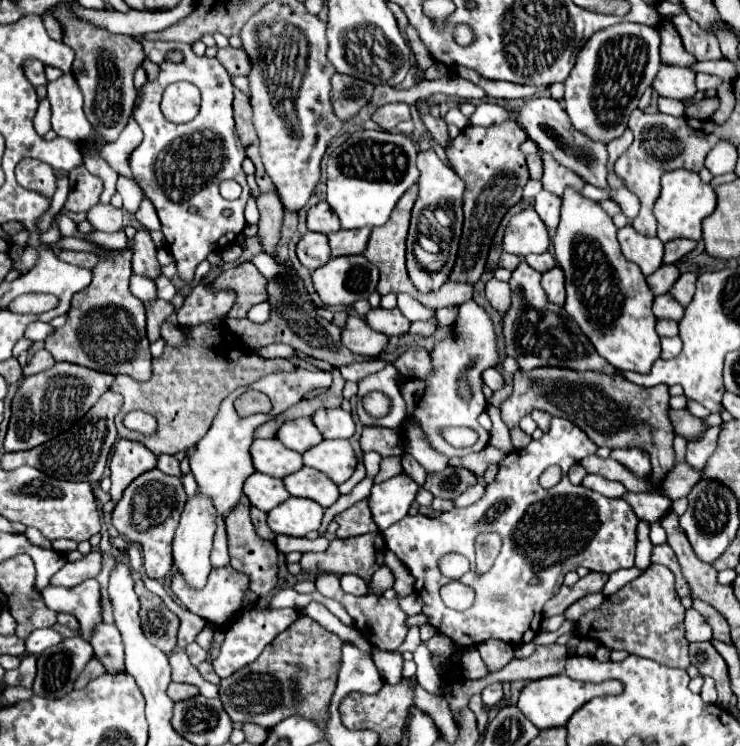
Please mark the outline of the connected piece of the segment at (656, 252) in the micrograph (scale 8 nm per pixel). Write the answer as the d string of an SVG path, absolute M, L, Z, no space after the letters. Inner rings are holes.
M626 226L618 230L618 242L622 246L624 256L630 262L638 264L644 276L650 276L652 272L656 272L656 268L660 268L664 244L658 238L638 234L632 226Z

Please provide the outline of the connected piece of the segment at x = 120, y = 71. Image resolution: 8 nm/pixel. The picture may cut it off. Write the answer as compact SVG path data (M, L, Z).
M58 2L56 6L48 8L48 14L52 14L64 32L62 42L68 44L74 52L74 64L72 64L72 74L82 90L84 96L84 114L88 122L94 126L98 138L88 138L78 142L80 152L84 154L84 166L88 166L88 172L96 174L104 182L104 192L100 196L102 204L108 204L112 196L116 194L116 178L118 174L108 166L108 162L100 156L102 146L116 142L120 132L126 128L134 100L136 100L136 88L134 88L134 72L144 60L144 50L142 44L136 42L128 34L112 34L104 28L98 28L94 24L88 24L86 20L74 16L70 10L70 2Z

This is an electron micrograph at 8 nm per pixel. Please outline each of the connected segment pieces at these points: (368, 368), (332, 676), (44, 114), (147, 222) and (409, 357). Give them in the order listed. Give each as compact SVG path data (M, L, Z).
M372 360L372 362L356 362L356 364L350 364L350 366L342 366L340 372L346 380L350 382L360 382L364 380L366 376L374 374L374 372L380 372L382 368L386 366L386 360Z
M300 616L292 626L288 626L282 634L278 634L254 662L240 668L232 676L222 678L218 694L224 704L224 710L232 716L234 722L254 722L268 730L292 714L308 716L324 724L324 720L328 720L328 700L332 698L332 692L336 688L336 676L340 668L340 648L342 642L336 634L328 632L308 616Z
M44 98L44 100L40 102L38 112L36 112L36 118L34 118L34 128L36 128L36 132L38 132L40 136L44 136L44 134L52 128L52 126L50 126L50 114L52 114L50 102L48 102L48 98Z
M142 196L142 202L140 202L140 208L136 212L136 218L140 220L140 224L146 228L146 230L160 230L160 222L158 222L158 216L156 216L156 210L152 206L152 202Z
M421 347L409 349L394 362L396 370L408 378L426 378L432 369L429 353Z

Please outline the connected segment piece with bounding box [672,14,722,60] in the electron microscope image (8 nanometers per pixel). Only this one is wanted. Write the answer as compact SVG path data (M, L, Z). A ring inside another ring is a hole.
M686 14L672 16L672 24L678 30L684 48L696 58L696 60L720 60L720 44L716 36L708 36L694 20L690 20Z

